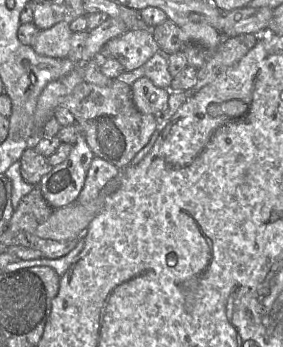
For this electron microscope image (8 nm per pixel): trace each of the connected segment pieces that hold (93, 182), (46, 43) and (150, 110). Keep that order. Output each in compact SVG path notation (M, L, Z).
M94 155L90 164L85 184L76 202L87 204L93 201L113 178L120 175L121 170L107 160Z
M59 22L49 29L40 30L32 47L43 56L67 58L72 34L69 23Z
M143 76L132 84L132 98L136 108L143 114L155 115L168 106L170 90L159 88Z

